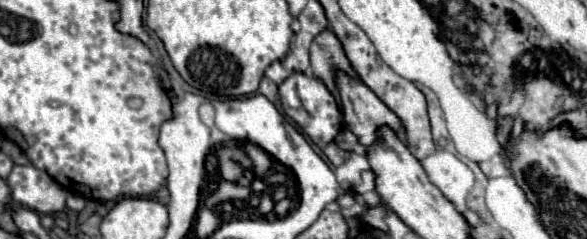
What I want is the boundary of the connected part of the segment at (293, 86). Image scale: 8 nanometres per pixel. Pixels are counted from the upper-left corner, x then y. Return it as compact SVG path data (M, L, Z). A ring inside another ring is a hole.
M292 73L282 85L280 85L280 97L282 97L282 109L284 113L298 123L298 127L318 145L326 147L326 143L334 141L336 135L342 131L342 117L340 109L330 95L330 91L324 87L320 79L308 79L300 73ZM318 113L318 115L316 115Z

